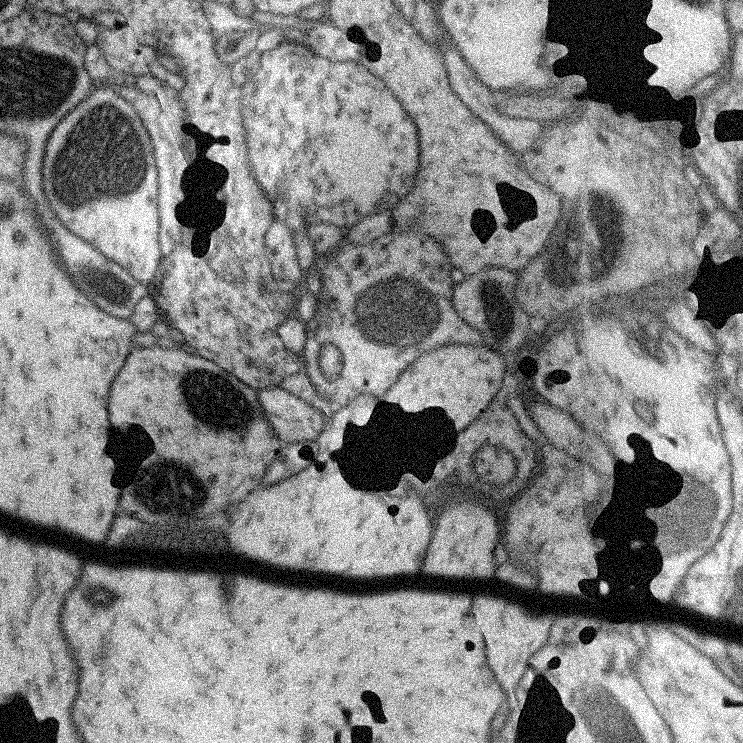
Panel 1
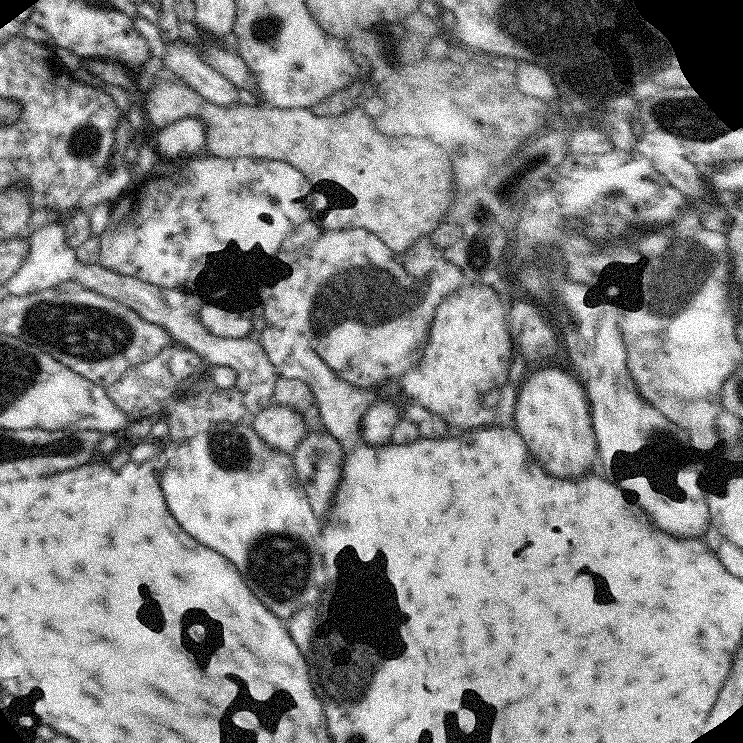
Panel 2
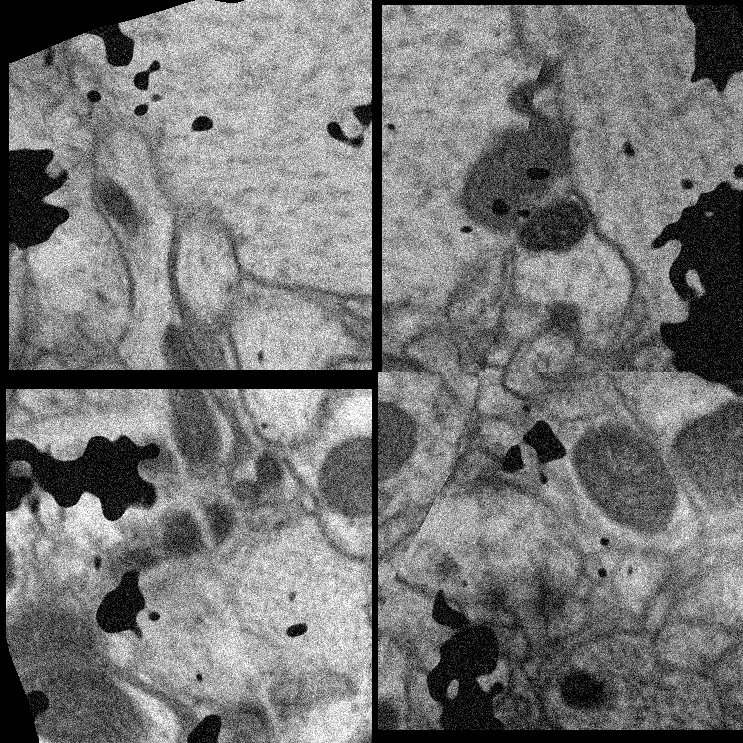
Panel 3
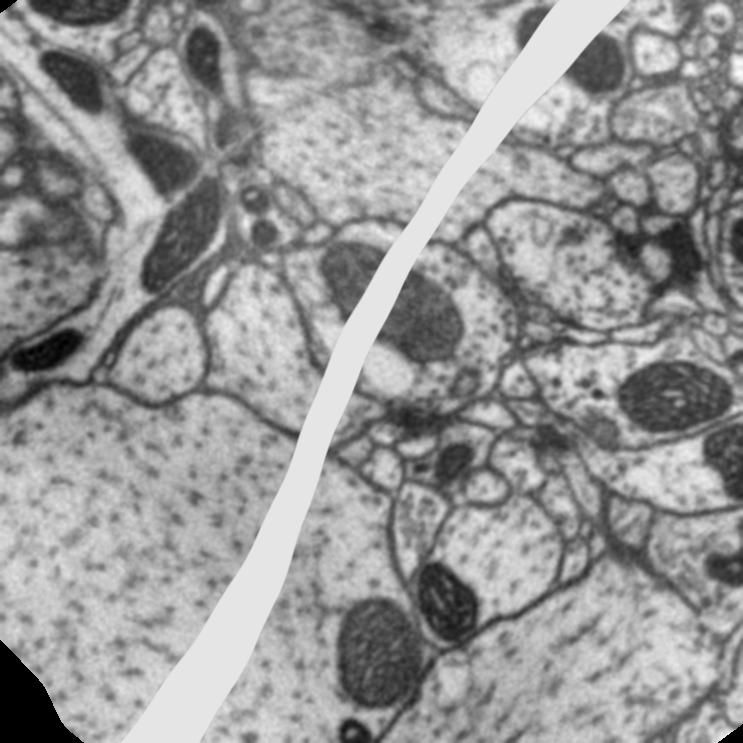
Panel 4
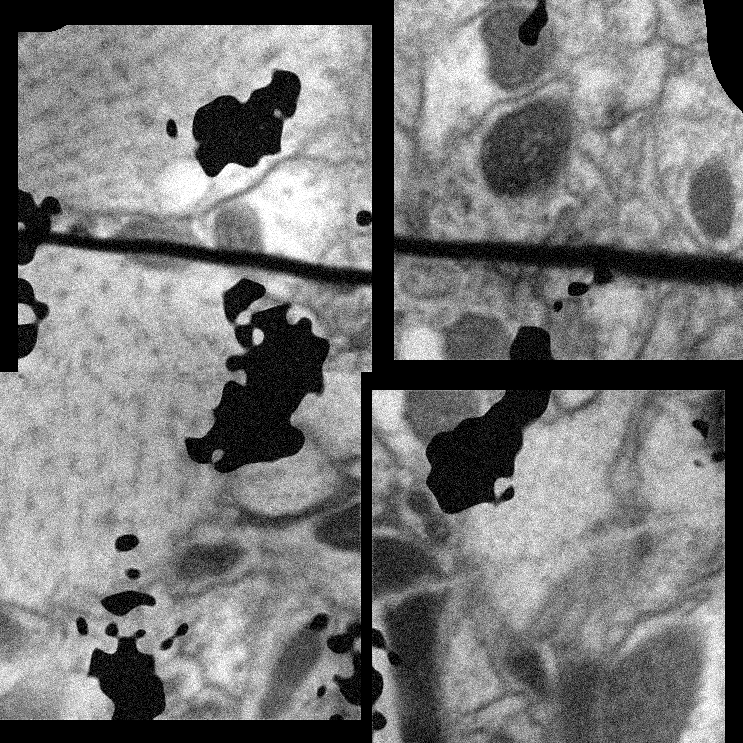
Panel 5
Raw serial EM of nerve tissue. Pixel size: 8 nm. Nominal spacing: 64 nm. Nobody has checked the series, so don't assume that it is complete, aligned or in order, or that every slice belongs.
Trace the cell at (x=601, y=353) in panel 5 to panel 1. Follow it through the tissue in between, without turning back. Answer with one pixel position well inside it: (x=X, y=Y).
(x=335, y=140)

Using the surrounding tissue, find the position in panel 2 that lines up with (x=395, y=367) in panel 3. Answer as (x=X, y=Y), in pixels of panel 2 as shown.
(x=374, y=382)

